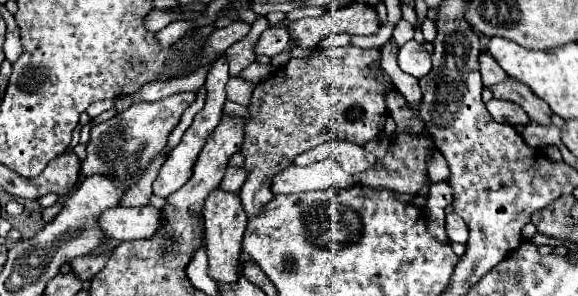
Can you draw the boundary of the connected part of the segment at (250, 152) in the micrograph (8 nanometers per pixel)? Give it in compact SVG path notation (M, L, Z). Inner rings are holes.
M346 45L340 49L322 49L320 55L290 59L286 67L278 69L270 79L254 87L248 105L250 117L244 119L244 143L240 147L240 153L246 157L244 167L248 171L248 179L240 191L240 199L248 217L258 215L264 203L272 199L270 191L272 177L278 175L282 169L290 167L294 163L292 159L298 157L300 153L326 141L352 141L364 145L366 141L382 133L386 121L386 103L384 103L386 87L384 83L378 83L378 79L370 73L370 65L378 59L380 59L378 49L360 49L354 45Z

